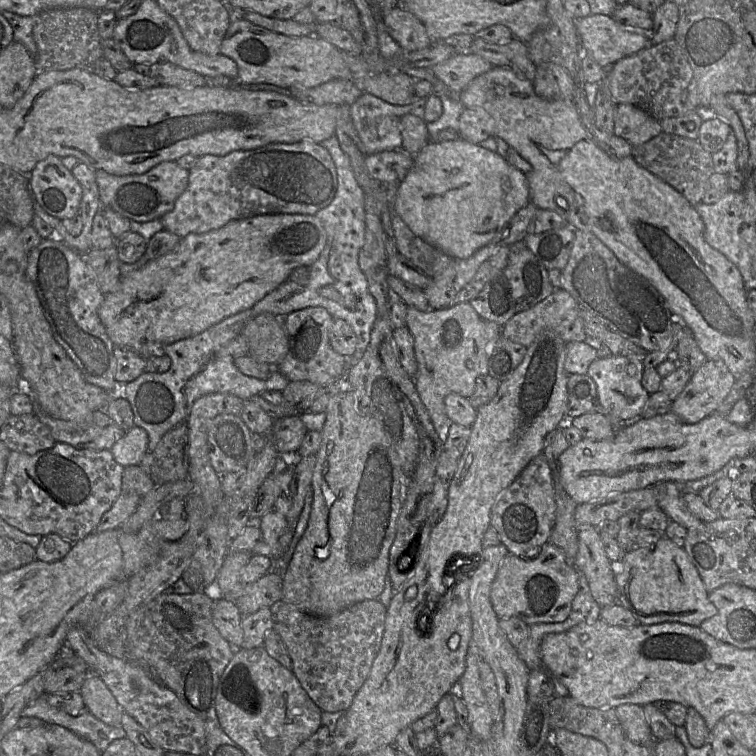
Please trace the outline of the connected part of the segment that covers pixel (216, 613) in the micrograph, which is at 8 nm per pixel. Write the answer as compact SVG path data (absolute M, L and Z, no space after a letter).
M218 597L212 606L212 621L219 634L234 649L241 647L243 630L241 628L241 614L231 598Z

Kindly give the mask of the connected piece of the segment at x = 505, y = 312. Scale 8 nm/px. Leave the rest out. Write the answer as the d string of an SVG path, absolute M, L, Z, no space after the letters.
M503 272L490 280L469 304L481 318L500 326L519 312Z

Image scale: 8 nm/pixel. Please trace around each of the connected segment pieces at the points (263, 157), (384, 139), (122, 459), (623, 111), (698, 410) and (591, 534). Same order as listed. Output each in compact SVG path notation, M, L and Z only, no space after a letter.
M313 141L272 143L224 156L205 155L189 168L186 190L177 198L173 209L159 220L164 230L183 238L258 215L315 215L332 202L337 184L332 156L321 143Z
M364 93L349 106L354 128L363 144L365 156L383 151L399 150L402 146L401 120L407 114L413 114L424 119L425 105L428 97L414 96L407 105L393 105L376 96Z
M134 425L113 444L110 451L114 460L123 467L139 465L148 452L148 441L147 432Z
M618 103L612 133L632 146L642 144L662 132L659 120L633 104Z
M706 357L705 362L691 375L683 391L672 401L671 411L684 423L697 423L717 410L734 382L735 377L721 361Z
M578 525L578 551L574 566L588 582L591 594L599 606L619 604L615 574L611 569L597 528Z

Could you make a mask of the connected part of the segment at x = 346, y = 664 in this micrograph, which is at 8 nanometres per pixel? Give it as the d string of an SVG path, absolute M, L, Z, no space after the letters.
M278 600L269 607L272 629L281 638L291 659L291 671L308 697L321 712L346 711L356 692L367 678L378 653L385 628L387 607L379 600L364 600L328 617L304 613L294 606Z

